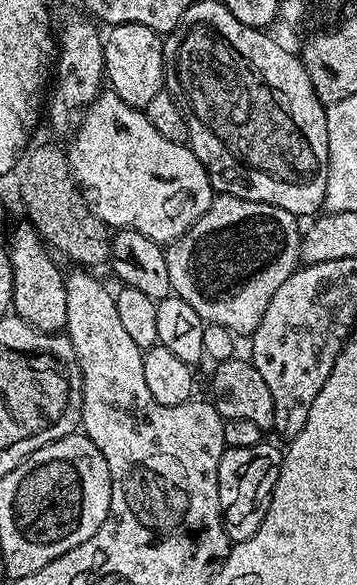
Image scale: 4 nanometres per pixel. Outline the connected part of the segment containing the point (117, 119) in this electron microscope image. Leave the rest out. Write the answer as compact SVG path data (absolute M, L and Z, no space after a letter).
M110 88L104 89L83 111L83 119L78 126L75 127L70 135L71 147L66 147L65 153L67 163L71 169L71 176L74 185L83 193L85 204L93 212L93 216L97 216L102 220L108 228L118 228L120 230L136 230L145 236L149 236L155 242L160 244L170 244L175 239L180 238L185 231L197 219L199 219L205 211L211 206L213 191L211 181L205 172L205 168L201 164L201 160L197 160L197 156L192 152L190 145L182 142L174 142L173 140L165 140L165 136L161 136L161 132L157 132L157 128L153 128L153 124L147 119L144 111L133 108L129 104L125 104L125 100L121 100L121 96L114 94Z

